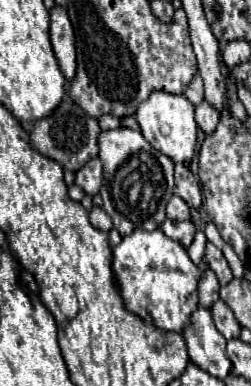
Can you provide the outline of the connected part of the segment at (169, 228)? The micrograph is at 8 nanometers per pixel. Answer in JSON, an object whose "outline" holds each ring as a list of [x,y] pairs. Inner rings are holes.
{"outline":[[[162,224],[160,228],[162,228],[162,232],[164,232],[168,238],[176,240],[176,242],[182,244],[184,248],[188,248],[188,246],[192,244],[194,234],[196,234],[194,224]]]}

